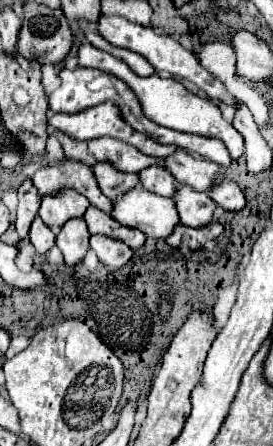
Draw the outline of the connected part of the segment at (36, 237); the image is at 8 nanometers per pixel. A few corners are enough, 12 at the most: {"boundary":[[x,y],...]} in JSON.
{"boundary":[[35,217],[29,239],[45,255],[55,245],[55,233]]}

